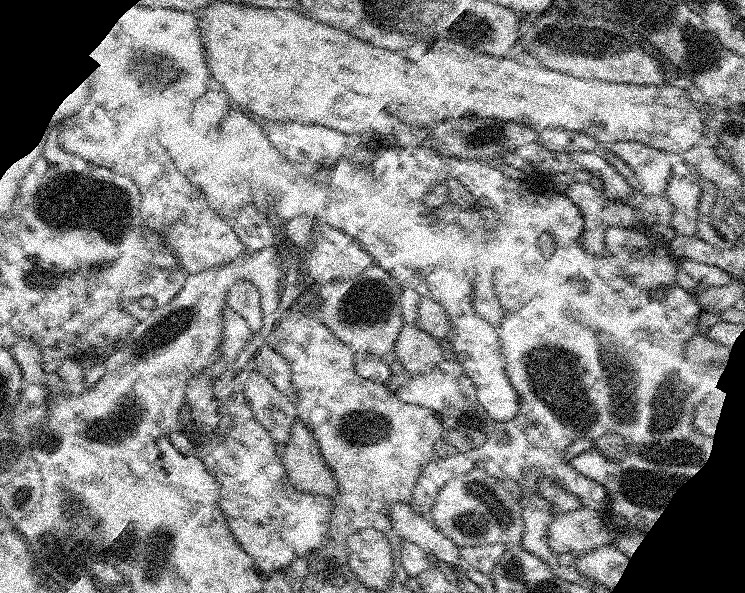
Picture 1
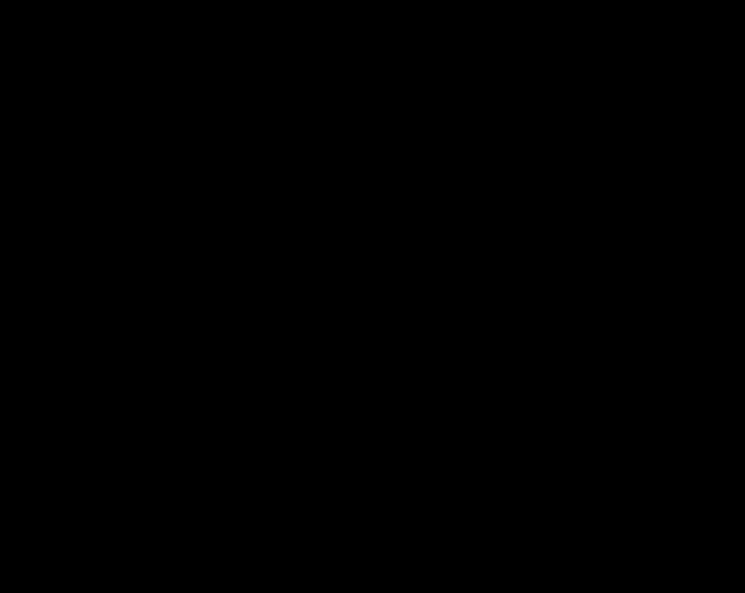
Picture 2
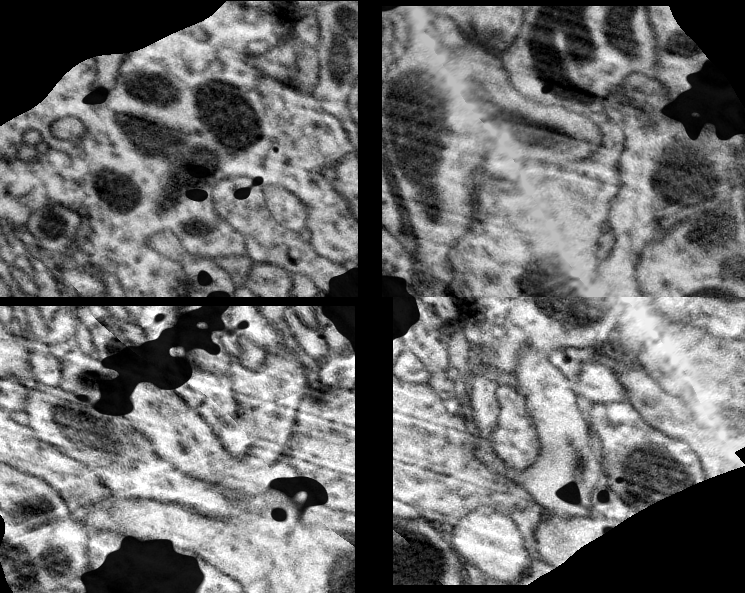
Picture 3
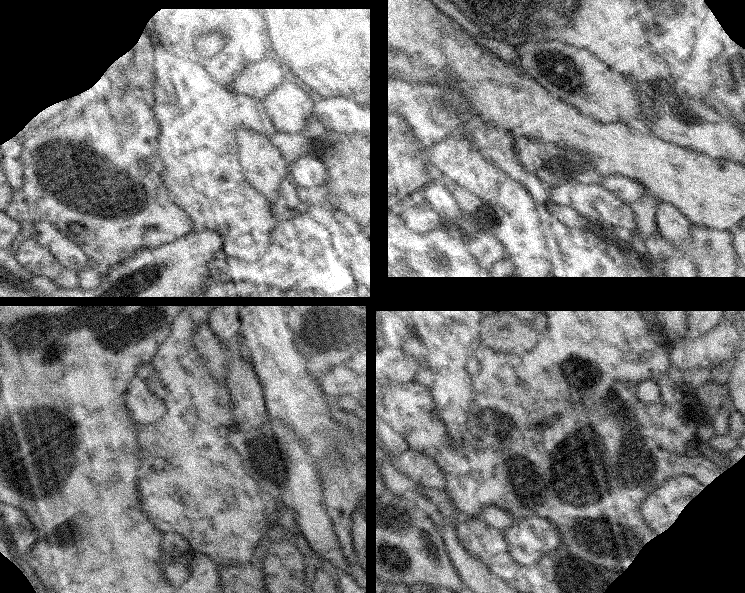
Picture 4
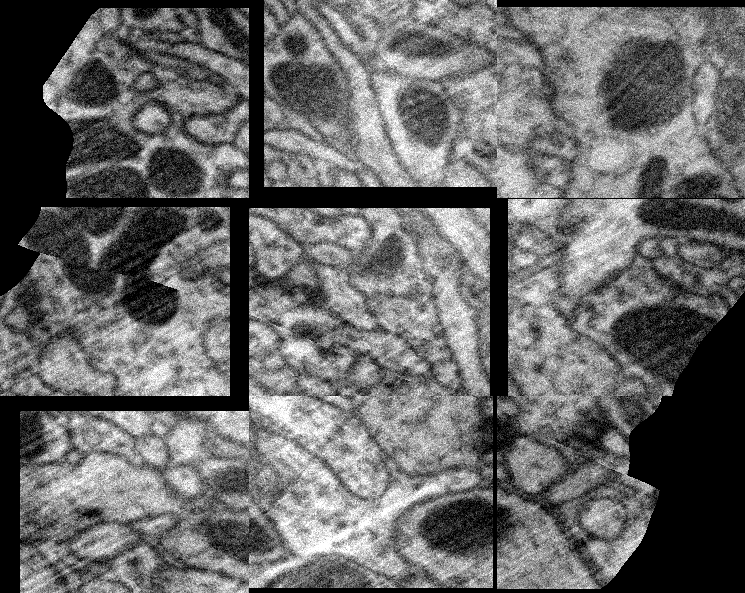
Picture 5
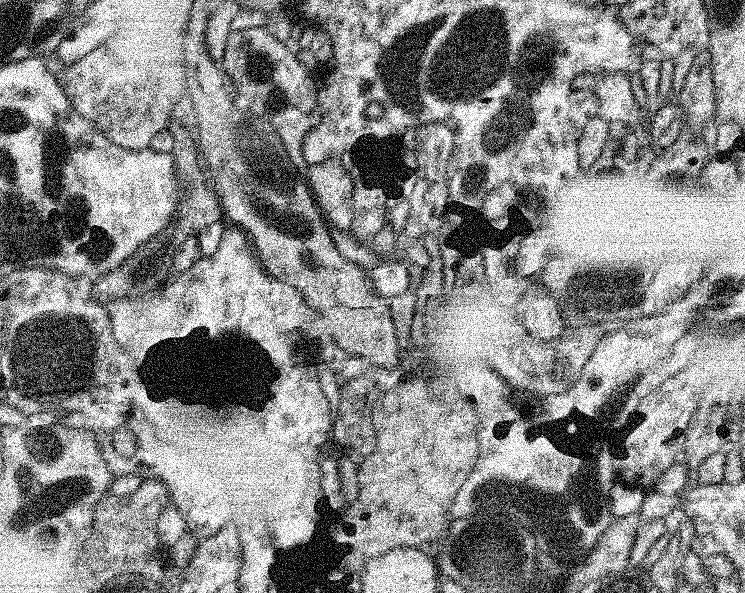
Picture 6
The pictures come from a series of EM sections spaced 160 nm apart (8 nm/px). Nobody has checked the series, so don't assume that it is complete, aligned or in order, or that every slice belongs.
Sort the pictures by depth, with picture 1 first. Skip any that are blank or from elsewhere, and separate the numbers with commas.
1, 4, 5, 3, 6

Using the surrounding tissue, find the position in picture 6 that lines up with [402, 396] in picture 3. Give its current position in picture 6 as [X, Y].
[401, 401]

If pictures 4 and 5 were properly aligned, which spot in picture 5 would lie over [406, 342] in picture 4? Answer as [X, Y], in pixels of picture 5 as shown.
[315, 280]

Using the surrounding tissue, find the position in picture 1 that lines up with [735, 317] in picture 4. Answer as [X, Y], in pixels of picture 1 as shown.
[725, 195]

